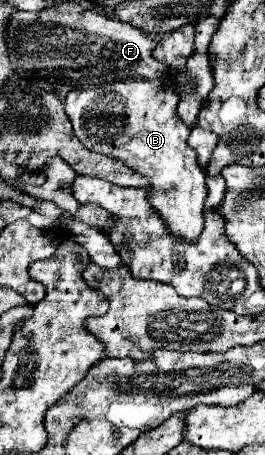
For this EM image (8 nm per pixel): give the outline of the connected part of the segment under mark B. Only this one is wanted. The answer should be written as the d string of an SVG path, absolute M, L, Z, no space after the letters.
M163 78L115 82L107 86L71 90L65 112L73 124L75 136L101 154L123 160L129 168L141 172L153 184L149 202L163 216L175 236L195 240L203 230L203 204L207 196L205 176L197 166L197 154L189 148L189 128L177 116L179 94Z

